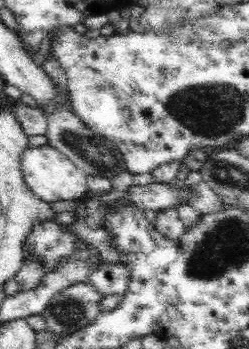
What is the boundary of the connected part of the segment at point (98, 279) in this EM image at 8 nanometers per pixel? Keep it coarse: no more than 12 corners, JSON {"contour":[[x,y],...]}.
{"contour":[[101,265],[82,281],[99,297],[121,296],[127,276],[119,265]]}

